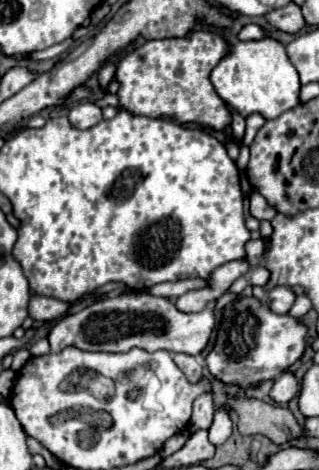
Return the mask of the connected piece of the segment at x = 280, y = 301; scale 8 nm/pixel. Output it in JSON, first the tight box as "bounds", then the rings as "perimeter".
{"bounds":[268,287,296,313],"perimeter":[[[274,287],[272,291],[268,291],[268,307],[274,313],[288,313],[294,299],[296,295],[288,287]]]}

